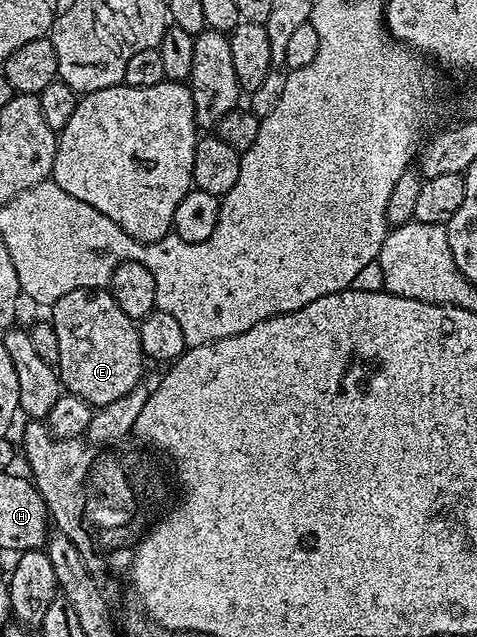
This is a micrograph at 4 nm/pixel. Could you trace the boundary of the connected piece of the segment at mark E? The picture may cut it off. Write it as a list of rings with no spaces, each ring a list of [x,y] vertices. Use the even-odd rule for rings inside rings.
[[[102,288],[74,289],[54,301],[49,312],[51,326],[57,331],[57,343],[61,347],[61,359],[57,366],[59,384],[66,392],[98,407],[105,403],[114,403],[116,399],[121,399],[121,395],[129,395],[129,391],[140,388],[142,381],[139,380],[143,377],[145,358],[139,338],[139,326],[129,315],[125,315],[125,311],[121,311],[121,307],[117,307],[110,292]]]

